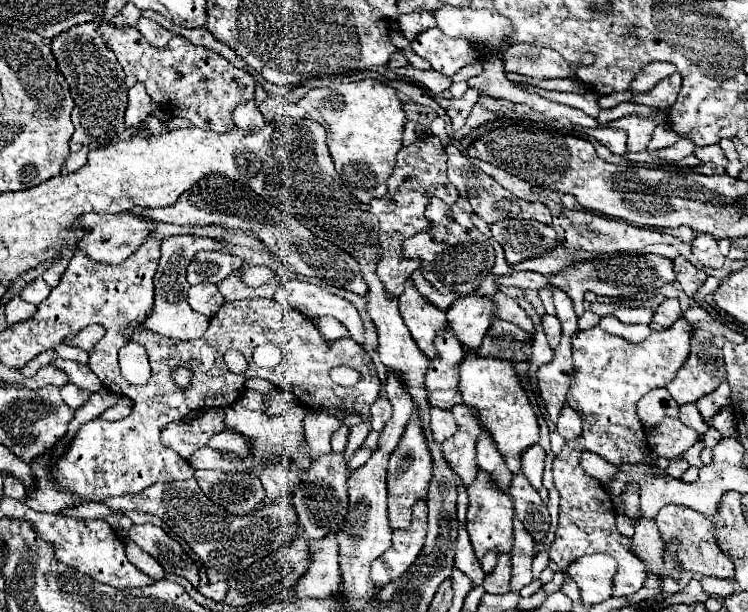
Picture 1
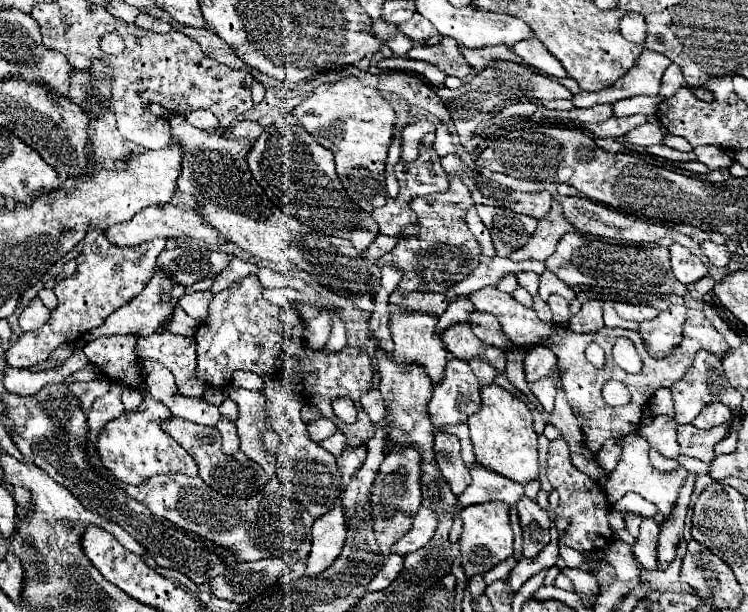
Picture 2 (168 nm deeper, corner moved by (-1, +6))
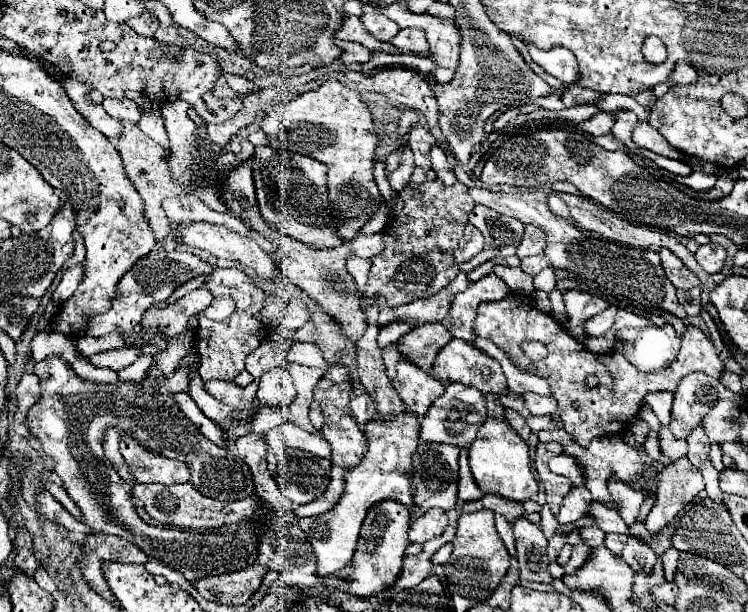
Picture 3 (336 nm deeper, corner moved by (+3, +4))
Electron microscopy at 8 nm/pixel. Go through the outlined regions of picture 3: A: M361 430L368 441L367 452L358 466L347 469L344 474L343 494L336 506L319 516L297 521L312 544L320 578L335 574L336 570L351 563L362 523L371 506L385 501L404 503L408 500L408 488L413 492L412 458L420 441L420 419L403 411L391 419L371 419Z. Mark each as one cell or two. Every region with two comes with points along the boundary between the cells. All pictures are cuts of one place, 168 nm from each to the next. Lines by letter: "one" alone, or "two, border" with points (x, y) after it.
A: one

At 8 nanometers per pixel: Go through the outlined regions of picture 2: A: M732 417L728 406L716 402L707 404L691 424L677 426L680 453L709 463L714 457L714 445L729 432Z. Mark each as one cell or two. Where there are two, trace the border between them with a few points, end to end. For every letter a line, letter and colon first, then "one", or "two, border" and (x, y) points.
A: two, border (728, 423), (722, 423), (709, 428), (701, 428), (693, 423), (691, 424)

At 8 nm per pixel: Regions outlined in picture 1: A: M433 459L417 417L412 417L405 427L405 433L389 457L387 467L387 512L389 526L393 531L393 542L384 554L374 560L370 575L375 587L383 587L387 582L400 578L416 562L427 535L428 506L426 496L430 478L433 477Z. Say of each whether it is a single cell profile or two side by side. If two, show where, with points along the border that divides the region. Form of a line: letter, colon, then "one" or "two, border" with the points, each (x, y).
A: two, border (425, 499), (420, 498), (412, 506), (410, 526), (406, 529), (395, 529), (393, 531)

